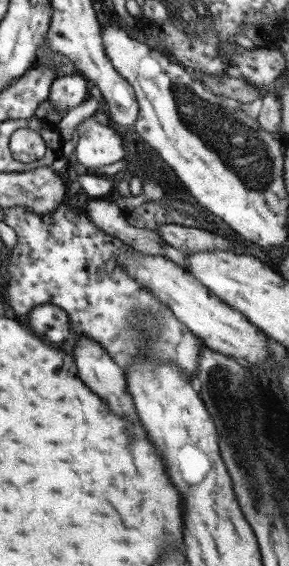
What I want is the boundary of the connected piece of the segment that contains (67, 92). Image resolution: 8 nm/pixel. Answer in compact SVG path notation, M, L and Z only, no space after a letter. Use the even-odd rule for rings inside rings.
M79 73L57 77L50 88L48 98L58 113L79 106L88 95L87 79Z

